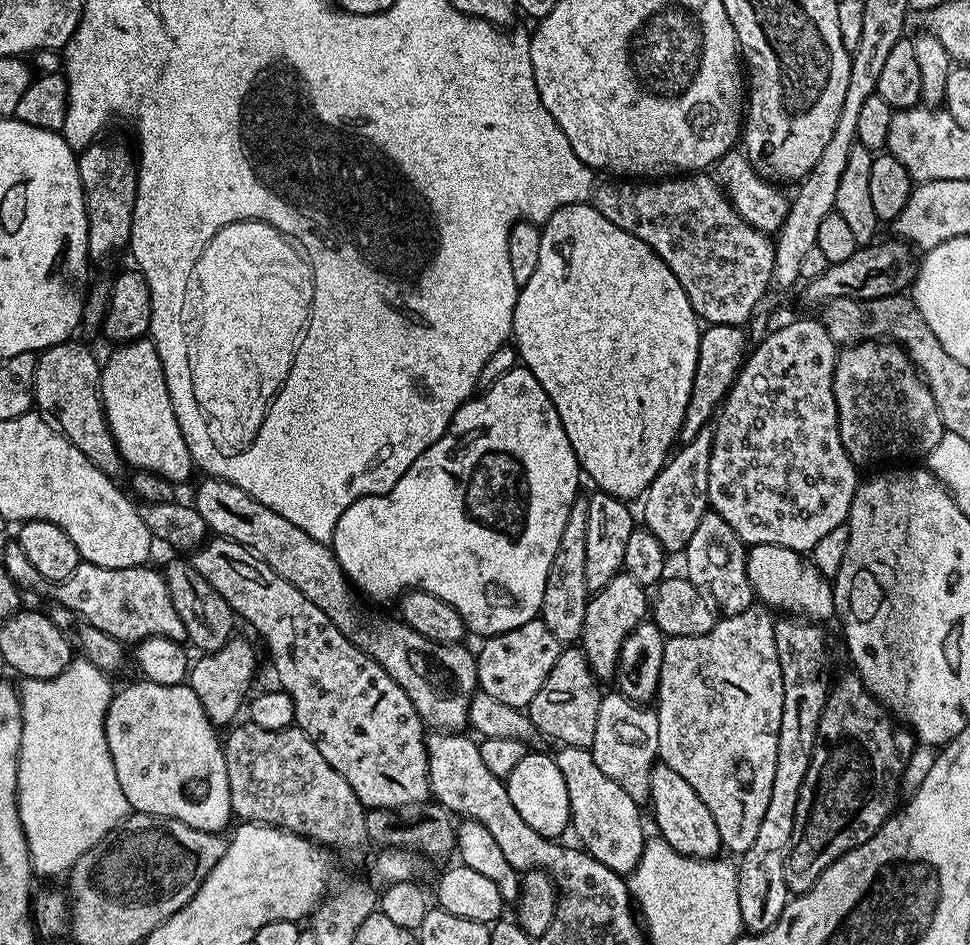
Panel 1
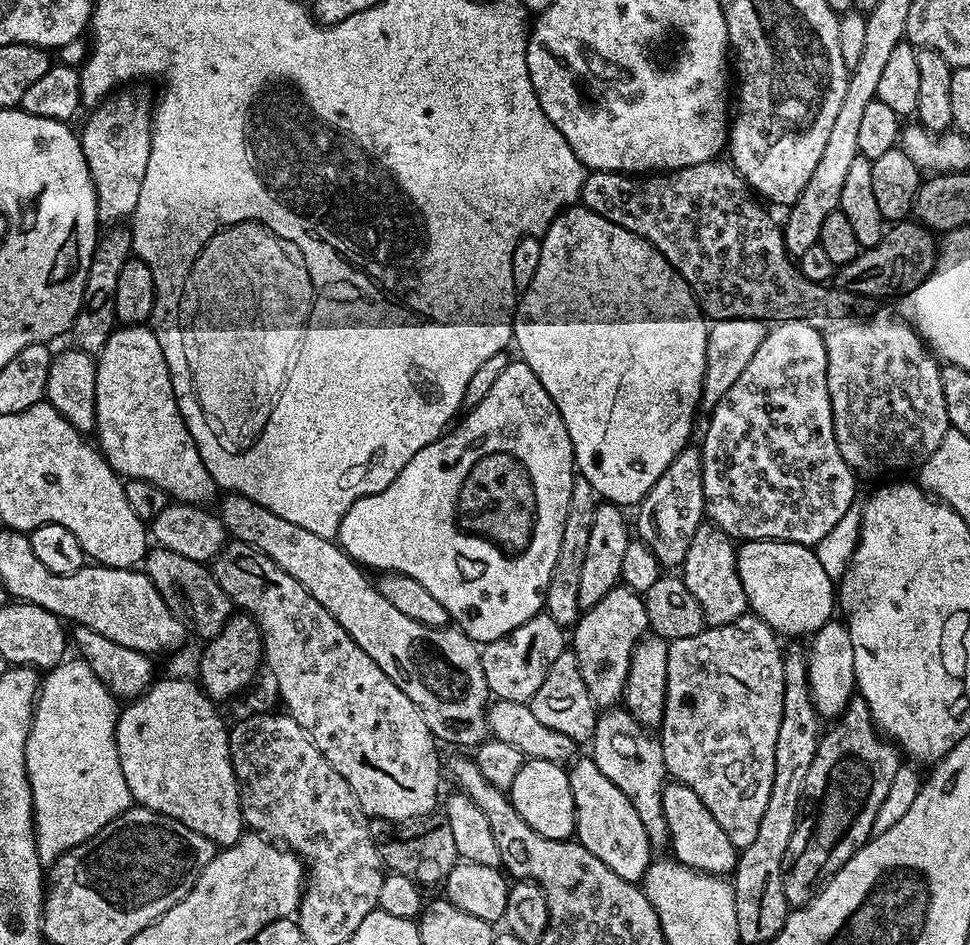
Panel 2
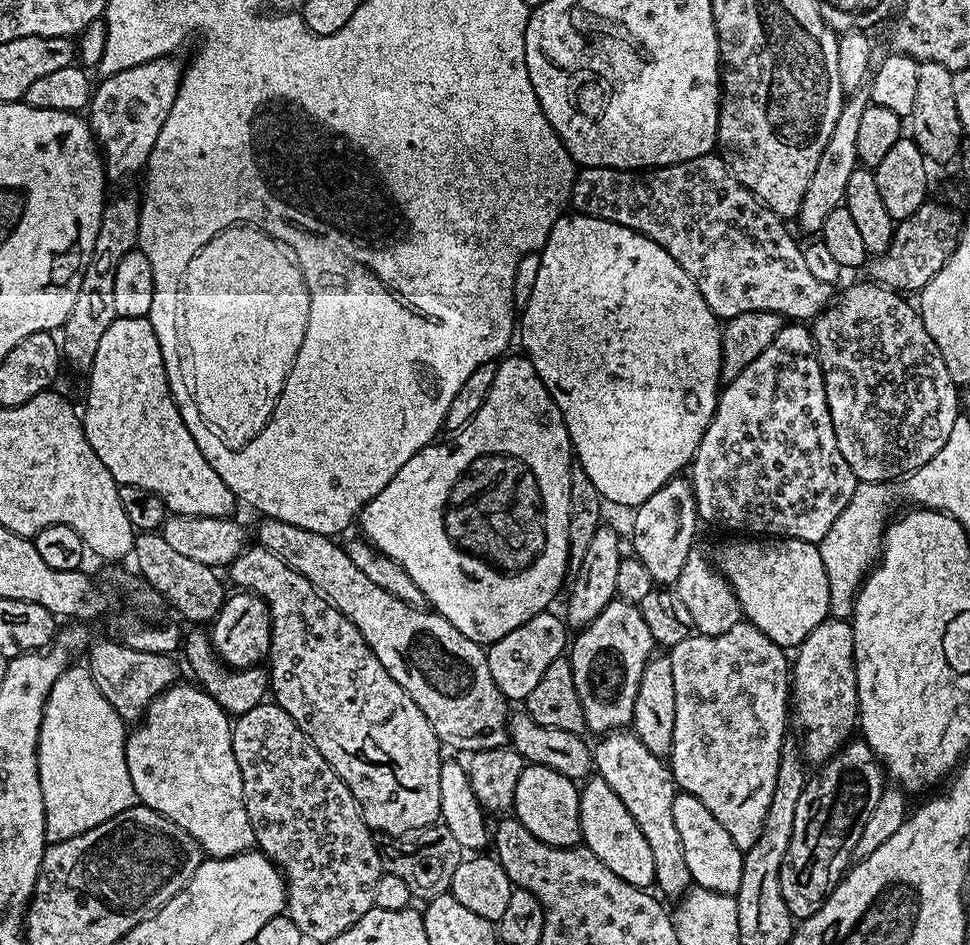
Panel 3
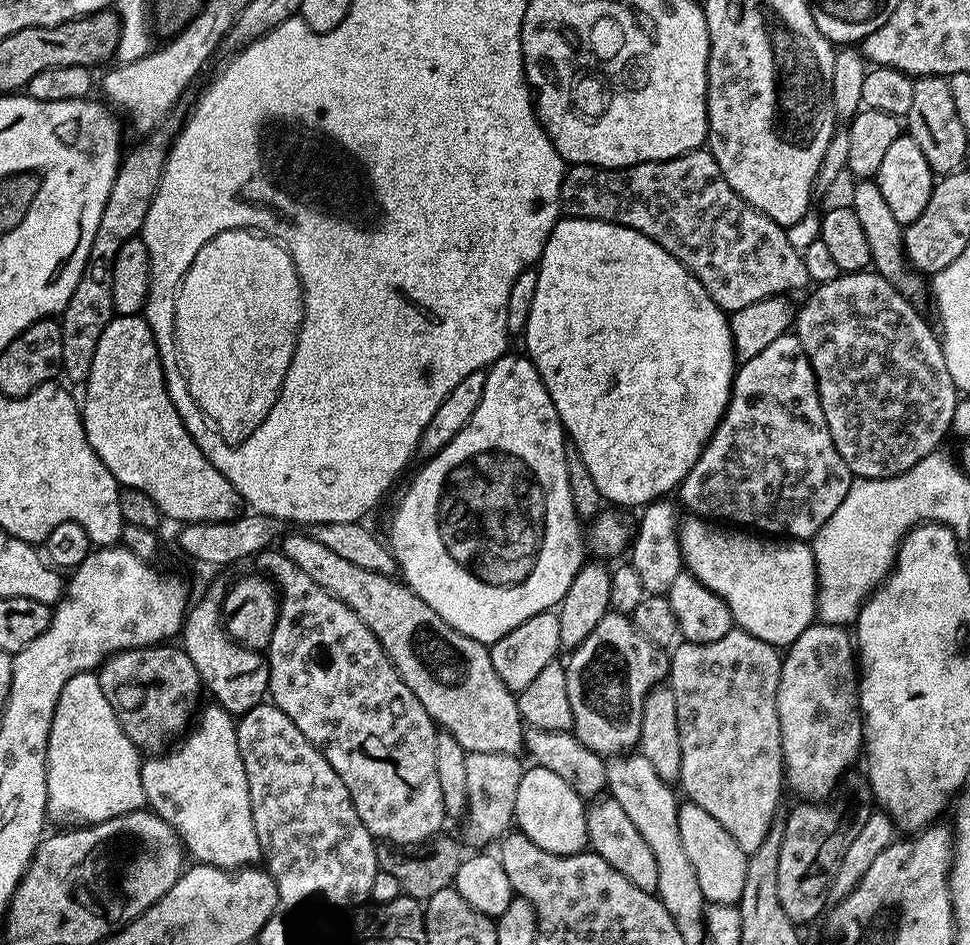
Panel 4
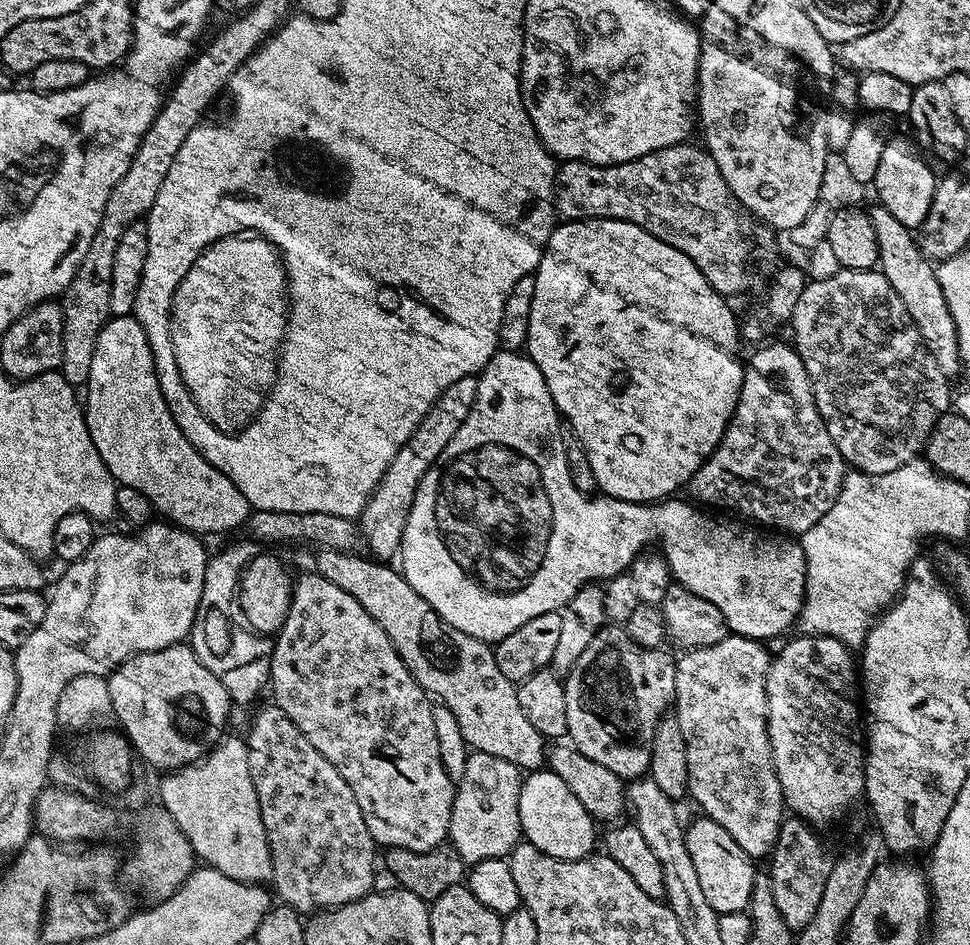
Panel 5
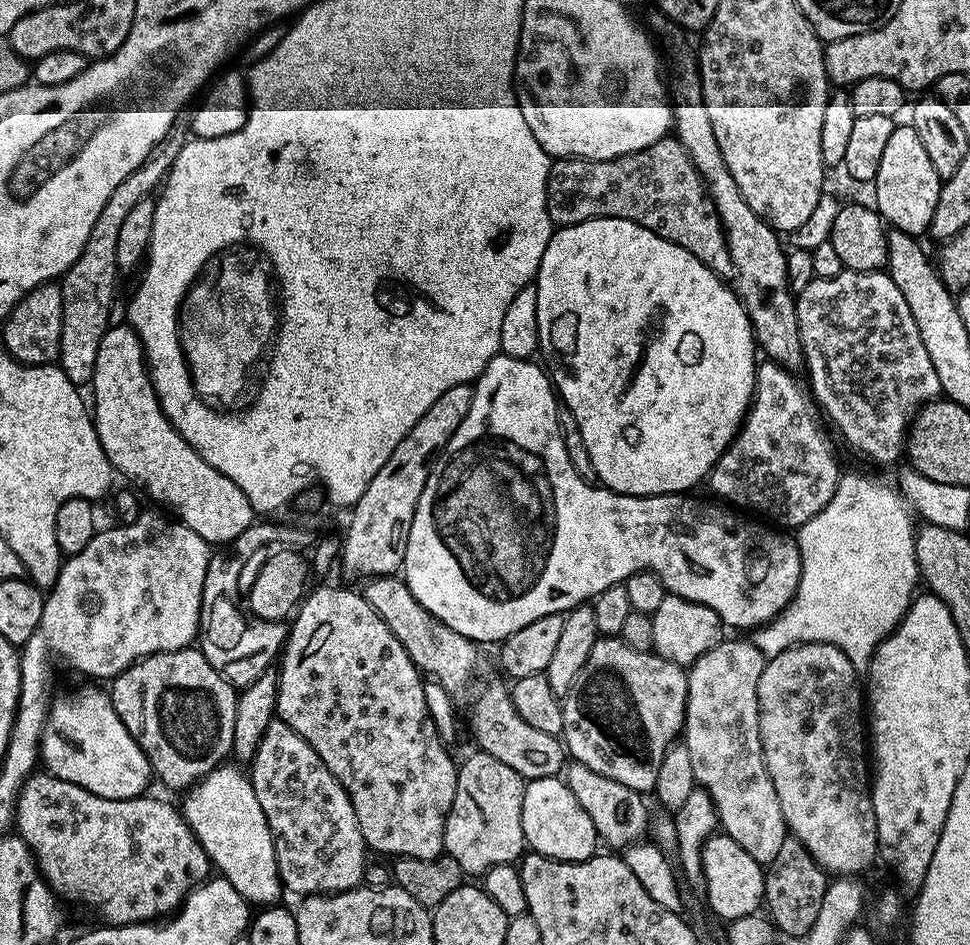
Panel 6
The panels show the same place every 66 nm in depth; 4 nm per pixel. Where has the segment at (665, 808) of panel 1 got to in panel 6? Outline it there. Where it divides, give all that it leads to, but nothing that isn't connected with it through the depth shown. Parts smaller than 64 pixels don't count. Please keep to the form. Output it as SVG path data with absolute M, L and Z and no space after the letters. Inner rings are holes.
M713 834L704 841L702 850L702 866L704 867L704 891L708 896L708 904L716 916L721 916L724 922L738 918L755 916L761 911L764 902L765 869L757 860L750 858L734 838L723 834Z

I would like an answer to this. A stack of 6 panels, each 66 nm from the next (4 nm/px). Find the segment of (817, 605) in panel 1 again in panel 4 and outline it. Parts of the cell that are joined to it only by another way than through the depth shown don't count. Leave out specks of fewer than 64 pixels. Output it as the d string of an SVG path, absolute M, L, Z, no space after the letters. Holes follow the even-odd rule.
M689 515L687 519L678 524L684 567L730 606L733 625L739 631L784 650L814 623L816 563L811 543L791 538L761 538L751 531L721 526L699 516Z

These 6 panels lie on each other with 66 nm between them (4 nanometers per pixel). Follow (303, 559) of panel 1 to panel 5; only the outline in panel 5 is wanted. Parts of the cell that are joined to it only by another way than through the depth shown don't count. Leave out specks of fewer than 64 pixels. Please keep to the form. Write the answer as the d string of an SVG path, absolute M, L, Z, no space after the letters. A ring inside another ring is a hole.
M321 548L315 554L315 571L334 582L334 586L346 590L346 594L386 630L386 638L394 642L394 650L398 650L406 670L410 670L429 697L446 705L450 714L454 714L454 722L458 722L458 730L462 730L462 738L466 738L471 751L506 758L506 762L514 762L521 770L545 767L546 738L534 730L526 714L522 714L522 706L516 701L516 684L498 670L491 643L450 626L450 622L440 617L430 602L410 586L403 571L391 568L391 563L375 558L363 560L360 554L329 548Z

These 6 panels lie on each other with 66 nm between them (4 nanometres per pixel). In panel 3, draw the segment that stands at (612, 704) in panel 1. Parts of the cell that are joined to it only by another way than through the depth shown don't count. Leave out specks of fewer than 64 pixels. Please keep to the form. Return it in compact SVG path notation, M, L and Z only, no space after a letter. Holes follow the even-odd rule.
M612 730L599 737L600 745L594 748L594 768L598 775L622 798L622 806L630 810L634 822L638 822L638 830L642 830L646 842L650 845L654 857L655 887L661 888L668 896L683 897L684 893L693 887L692 875L686 866L686 854L682 850L682 842L678 838L678 829L674 827L674 798L678 791L676 779L672 776L672 769L661 757L650 754L646 746L637 738L632 730Z

